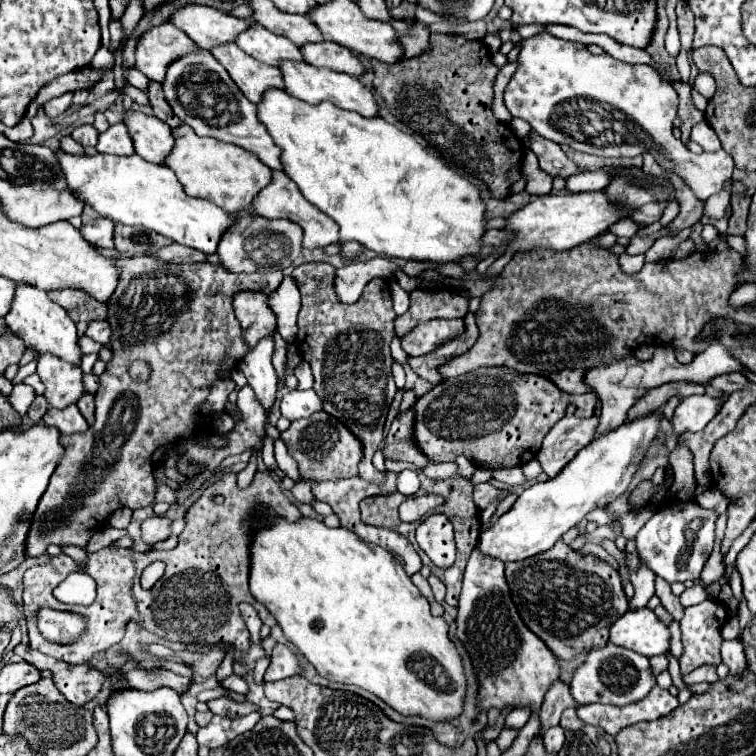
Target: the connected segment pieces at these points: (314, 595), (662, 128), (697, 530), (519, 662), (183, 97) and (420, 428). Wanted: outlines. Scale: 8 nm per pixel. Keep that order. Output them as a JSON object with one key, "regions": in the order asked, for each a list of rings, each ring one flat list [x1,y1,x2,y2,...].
{"regions":[[[257,504,253,508,253,512,249,512,249,516,245,516,243,522,253,524,251,544,249,544,249,588,251,588,251,594,255,596,255,600,259,604,267,606,267,610,273,614,277,624,283,628,285,638,291,644,295,644,295,648,315,666,315,670,321,676,325,676,333,682,361,686,369,692,377,694,381,700,385,700,389,706,393,706,401,714,421,714,421,716,427,716,433,720,445,720,445,718,453,718,461,712,463,696,465,696,465,674,463,674,461,658,459,658,453,642,447,636,449,626,445,624,443,618,431,616,427,598,421,596,419,588,411,582,411,578,405,574,401,564,397,560,393,560,393,556,387,550,381,550,379,546,365,542,363,538,359,538,355,532,351,532,347,528,341,528,341,526,329,528,315,518,299,518,297,522,287,522,285,518,271,516,269,508,265,508,263,504]],[[547,32,521,40,517,70,505,88,505,106,509,108,509,112,517,118,527,120,539,136,557,144,567,144,579,152,599,156,633,158,643,152,651,152,655,156,655,162,665,172,675,172,689,188,693,188,693,194,699,200,707,200,709,196,725,190,725,182,733,172,733,158,729,158,725,150,719,150,717,154,693,154,691,150,687,150,687,146,671,132,673,120,677,118,677,104,679,98,675,88,653,66,627,64,615,60,609,54,595,56,587,50,585,44,567,42]],[[675,502,667,508,657,510,653,518,635,536,641,564,651,568,657,576,665,578,669,584,697,580,713,550,715,520,717,520,717,514,713,510,701,508,697,502,685,502,685,504]],[[473,550,465,568,463,592,459,596,457,618,465,624,485,624,485,626,457,626,457,638,463,642,475,676,479,682,477,708,489,712,491,708,529,708,537,714,549,686,561,680,559,658,545,646,537,634,533,634,521,620,517,606,511,600,511,592,505,580,505,564,501,560,491,560]],[[199,48,199,52,189,52,171,62,163,80,163,94,173,112,185,124,189,124,195,134,241,146,247,152,255,154,265,166,281,170,281,164,277,160,281,150,273,144,265,132,265,126,255,118,257,106,243,96,237,84,229,78,227,70,213,58,211,52]],[[477,368,469,374,447,378,429,390,425,396,417,400,417,446,433,460,433,462,451,462,459,454,467,456,477,468,505,468,505,466,523,466,537,456,541,440,553,428,557,420,561,420,569,408,575,404,575,416,589,418,595,414,597,396,593,392,587,394,569,394,559,390,551,380,537,374,519,374,509,368]]]}

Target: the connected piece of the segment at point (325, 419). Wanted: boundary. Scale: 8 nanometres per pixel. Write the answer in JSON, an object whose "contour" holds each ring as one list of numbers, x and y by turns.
{"contour":[[323,410,315,412,311,418,291,422,291,426,281,434,281,440,287,444,289,454,295,458,303,482,315,484,357,476,357,464,363,458,361,440,341,420,329,416]]}

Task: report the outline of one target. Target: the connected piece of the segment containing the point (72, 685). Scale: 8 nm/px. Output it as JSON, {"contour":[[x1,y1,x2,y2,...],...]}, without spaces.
{"contour":[[19,644,13,648,13,652,31,662,33,666,37,666,39,670,51,670,55,674,55,684,59,688,59,692,63,692,63,696,77,704,77,706,85,706,103,686,103,672,87,666,87,664,69,664,69,662,61,662,55,658,49,658,37,650,31,650,27,644]]}

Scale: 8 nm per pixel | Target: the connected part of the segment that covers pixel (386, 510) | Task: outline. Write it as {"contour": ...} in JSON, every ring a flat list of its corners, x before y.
{"contour":[[399,492,387,494,387,496,373,496,373,498,365,498,361,502,361,520,365,524,373,524,379,528,387,528,387,530,397,530,399,534,403,534,411,544,415,544,415,530,419,526,419,522,401,522,399,520,399,504,405,502,407,498]]}

